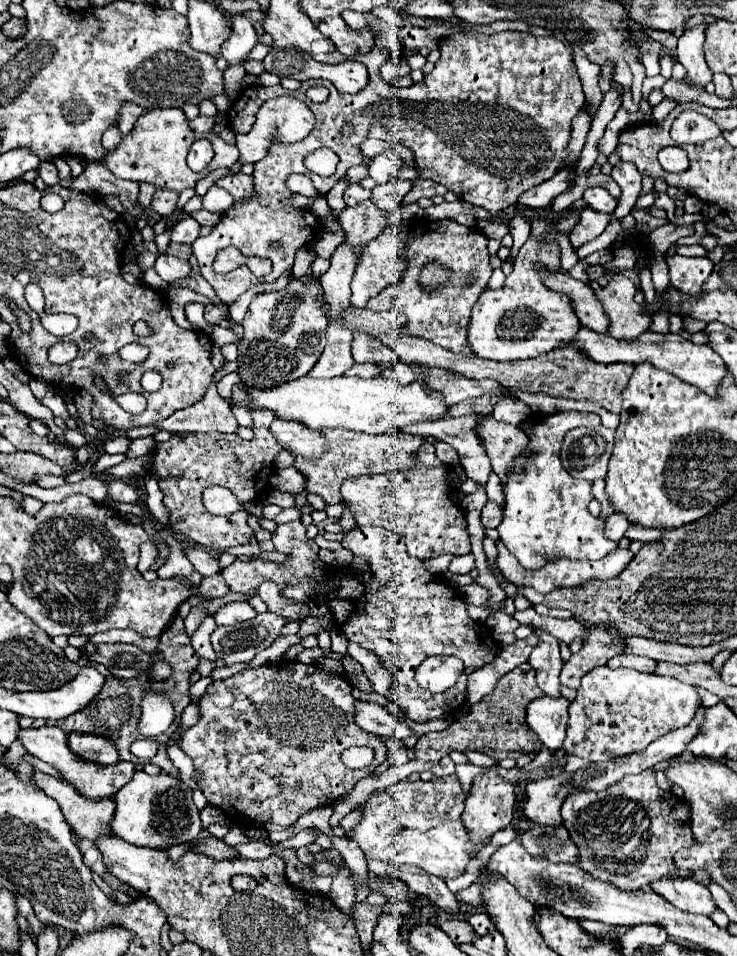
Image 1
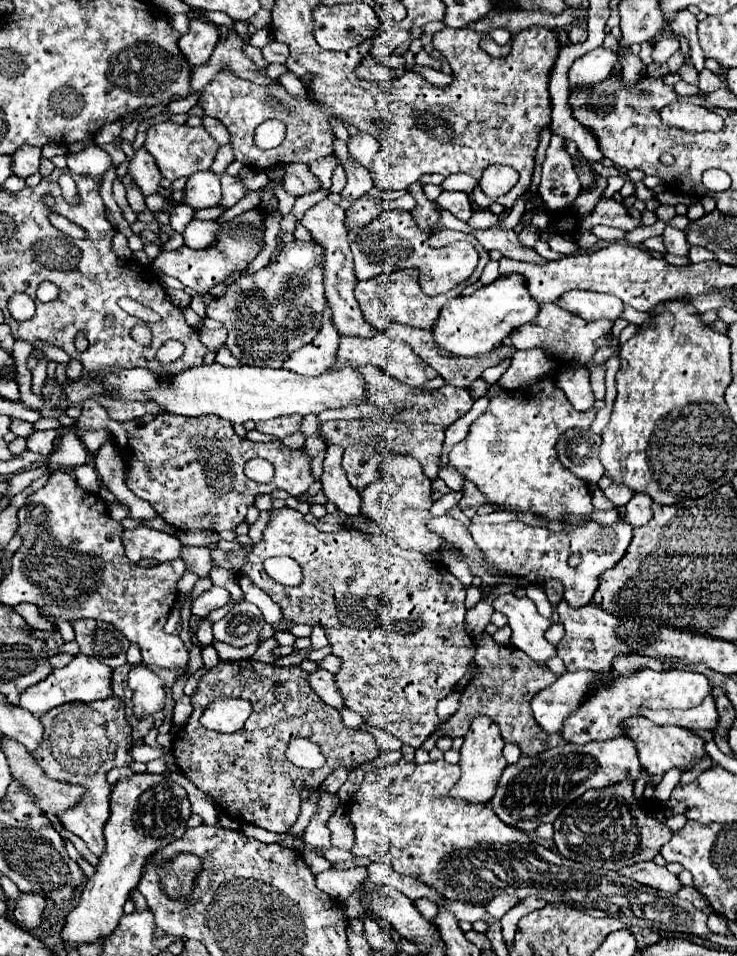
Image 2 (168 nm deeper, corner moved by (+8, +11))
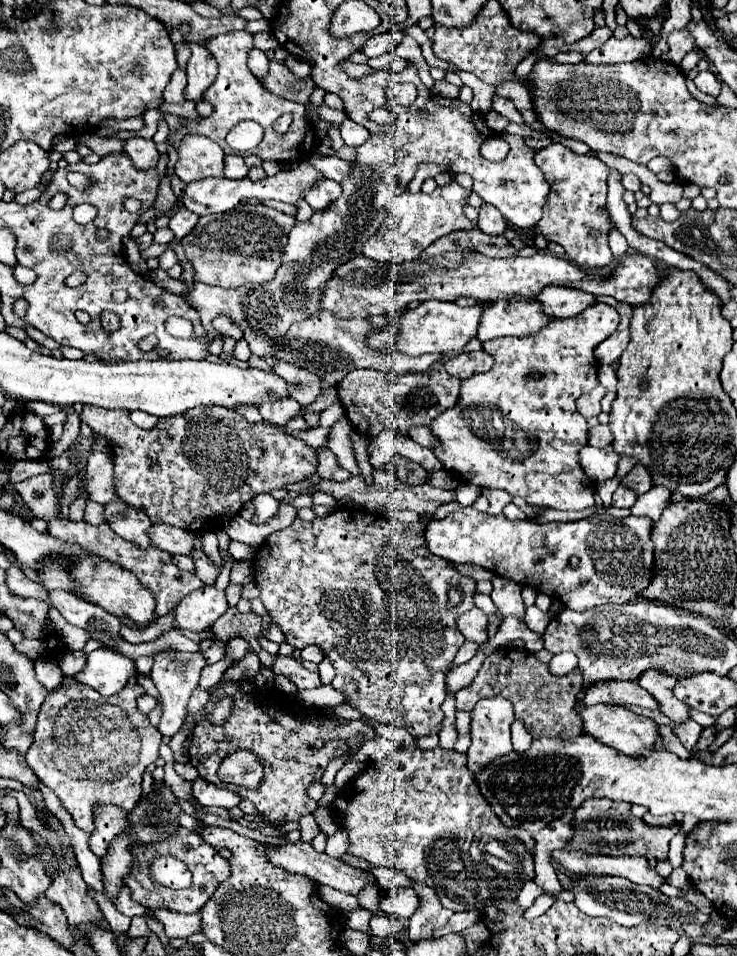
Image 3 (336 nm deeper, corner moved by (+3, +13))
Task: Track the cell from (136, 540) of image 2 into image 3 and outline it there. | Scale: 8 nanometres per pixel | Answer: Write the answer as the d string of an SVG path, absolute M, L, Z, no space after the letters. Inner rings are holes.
M110 501L110 503L104 503L104 519L126 541L136 543L142 549L150 545L150 537L146 529L152 523L144 511L134 509L122 501Z

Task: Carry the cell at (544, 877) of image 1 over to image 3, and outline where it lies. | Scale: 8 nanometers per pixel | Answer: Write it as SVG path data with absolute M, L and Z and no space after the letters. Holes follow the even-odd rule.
M414 745L402 747L390 757L370 763L356 779L340 789L332 805L350 839L348 855L364 859L370 865L400 869L414 881L426 883L436 891L442 907L450 911L482 911L504 899L510 901L526 881L534 879L534 857L522 843L510 843L502 835L504 825L500 825L500 819L492 813L492 807L484 801L474 777L468 773L466 755L456 751L442 747L430 751Z

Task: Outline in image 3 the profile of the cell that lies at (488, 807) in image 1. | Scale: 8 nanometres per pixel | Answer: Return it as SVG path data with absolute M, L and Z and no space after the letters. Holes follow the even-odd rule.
M504 697L480 699L472 709L470 735L472 745L468 749L468 769L478 773L478 769L496 757L512 751L510 725L514 721L512 703Z

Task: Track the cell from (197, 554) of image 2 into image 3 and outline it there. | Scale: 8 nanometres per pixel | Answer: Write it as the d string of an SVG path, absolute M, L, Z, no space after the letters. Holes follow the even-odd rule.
M168 523L152 525L152 529L148 529L148 535L156 547L160 547L168 553L190 555L190 551L194 549L194 535L190 531L184 531L180 527L168 525Z

